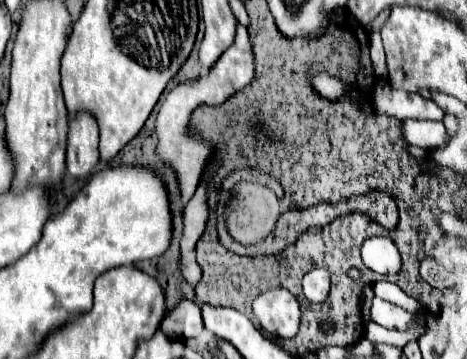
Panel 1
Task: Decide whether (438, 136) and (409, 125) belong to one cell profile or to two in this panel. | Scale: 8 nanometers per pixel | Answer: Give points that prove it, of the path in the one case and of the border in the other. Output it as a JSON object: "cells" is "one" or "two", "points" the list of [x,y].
{"cells":"one","points":[[423,135]]}

